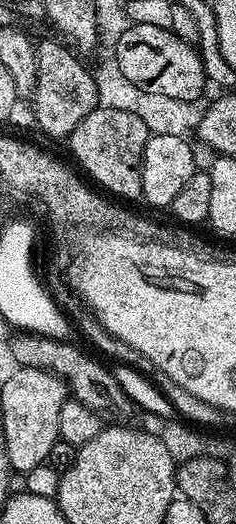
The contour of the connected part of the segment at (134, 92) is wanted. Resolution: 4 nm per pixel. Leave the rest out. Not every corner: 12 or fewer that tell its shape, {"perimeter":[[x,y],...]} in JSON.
{"perimeter":[[116,55],[94,67],[97,104],[132,112],[154,135],[190,137],[210,99],[145,93]]}

